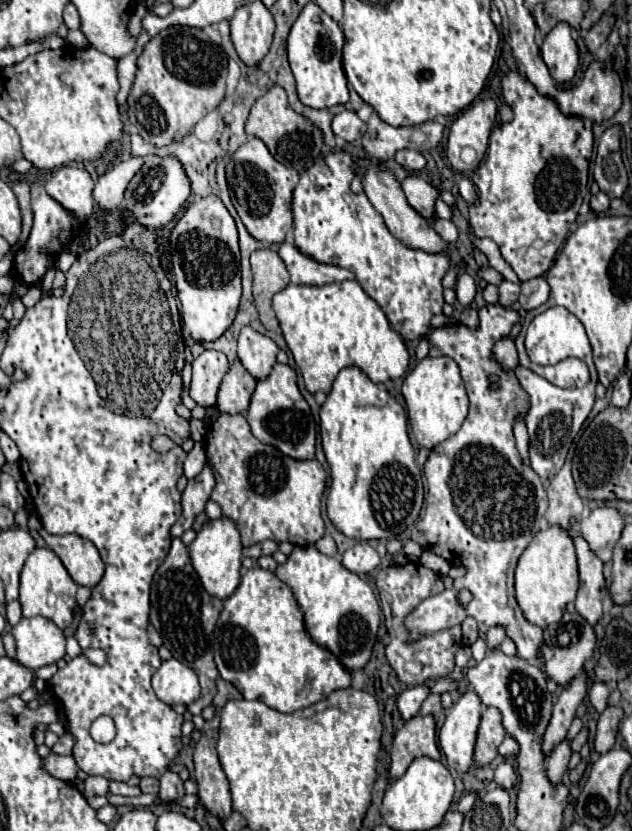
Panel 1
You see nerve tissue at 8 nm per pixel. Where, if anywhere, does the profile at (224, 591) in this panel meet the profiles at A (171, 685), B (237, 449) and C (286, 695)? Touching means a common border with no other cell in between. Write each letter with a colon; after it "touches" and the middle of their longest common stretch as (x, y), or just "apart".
A: apart
B: touches (236, 526)
C: touches (235, 588)

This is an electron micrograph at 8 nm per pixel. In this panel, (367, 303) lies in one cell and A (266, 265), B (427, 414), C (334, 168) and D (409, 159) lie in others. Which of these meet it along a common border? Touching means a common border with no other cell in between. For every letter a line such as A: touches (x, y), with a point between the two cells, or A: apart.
A: touches (273, 308)
B: touches (405, 372)
C: touches (381, 309)
D: apart

